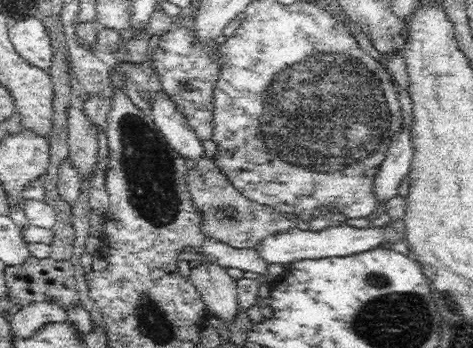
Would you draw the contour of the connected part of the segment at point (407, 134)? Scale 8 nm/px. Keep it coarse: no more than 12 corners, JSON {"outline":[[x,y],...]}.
{"outline":[[411,131],[392,136],[387,156],[374,179],[380,204],[398,194],[410,174]]}

